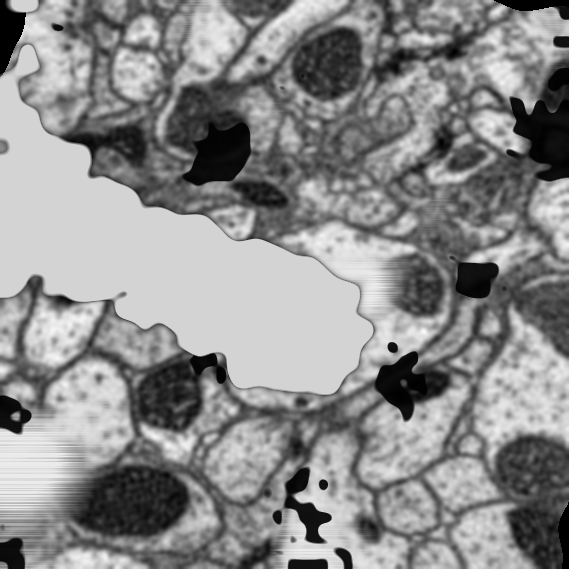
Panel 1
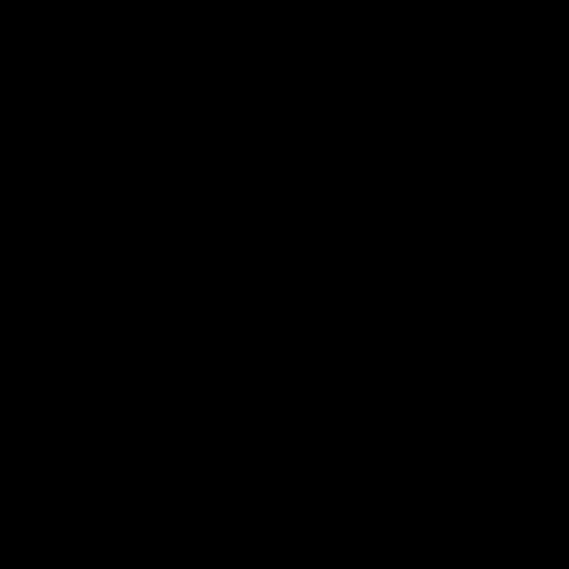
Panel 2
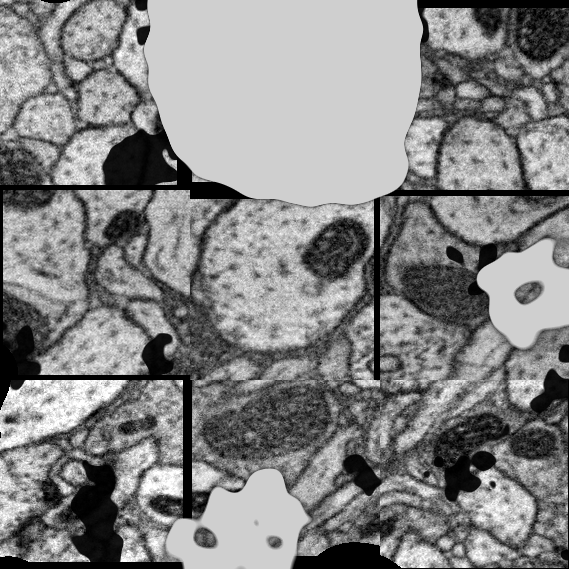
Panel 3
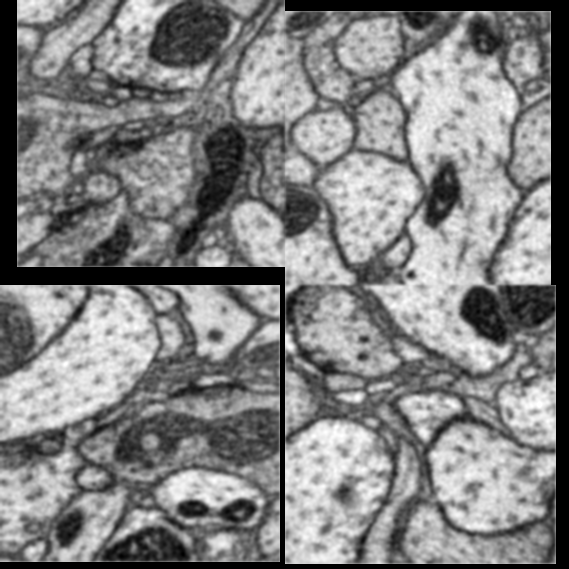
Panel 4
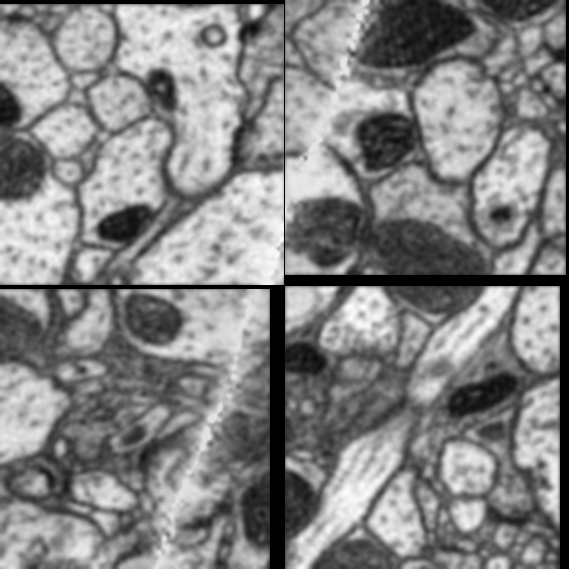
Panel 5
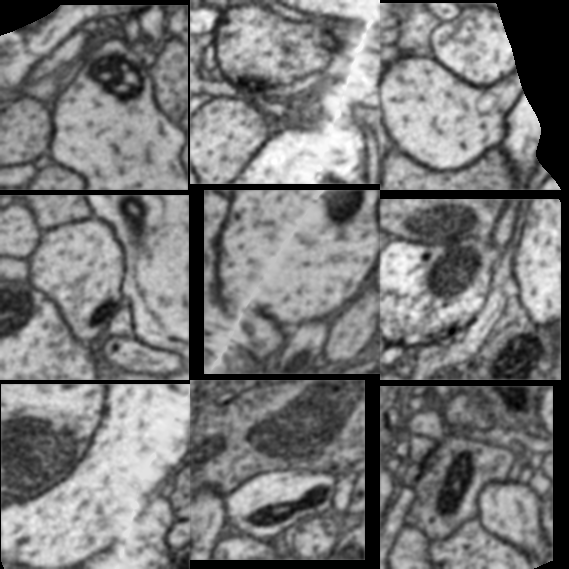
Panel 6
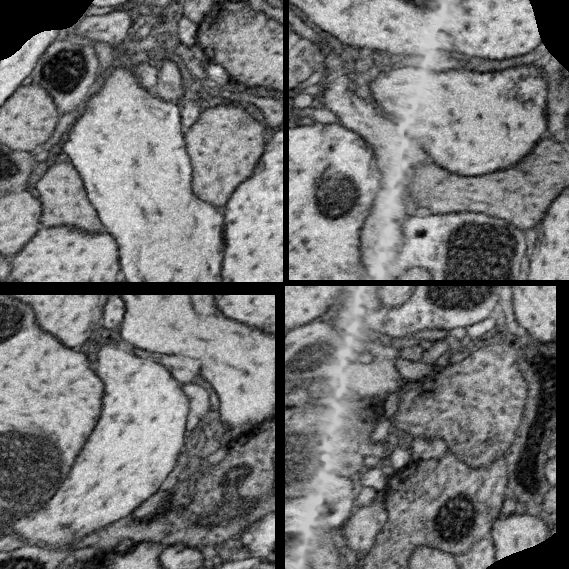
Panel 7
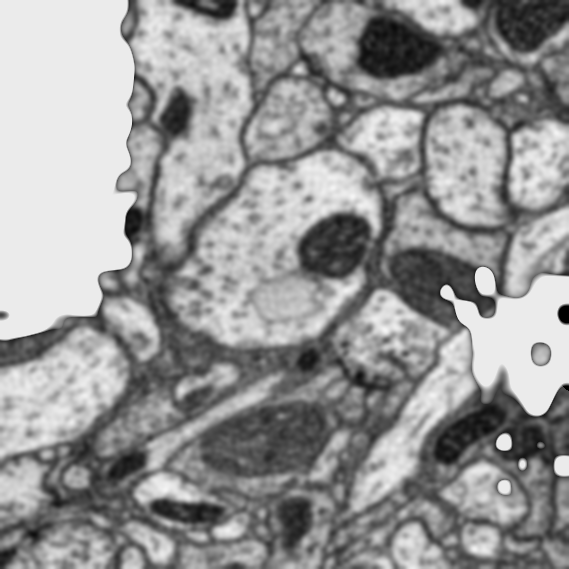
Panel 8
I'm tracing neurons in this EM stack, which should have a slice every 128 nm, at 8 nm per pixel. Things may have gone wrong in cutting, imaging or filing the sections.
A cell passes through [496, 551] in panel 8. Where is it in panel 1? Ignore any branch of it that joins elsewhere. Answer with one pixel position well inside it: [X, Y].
[144, 30]

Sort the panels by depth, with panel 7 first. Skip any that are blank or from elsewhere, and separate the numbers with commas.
7, 4, 6, 3, 8, 5, 1

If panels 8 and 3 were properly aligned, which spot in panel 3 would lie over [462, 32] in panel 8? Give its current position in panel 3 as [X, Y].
[471, 40]

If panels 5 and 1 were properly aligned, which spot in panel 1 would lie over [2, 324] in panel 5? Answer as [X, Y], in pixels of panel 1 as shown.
[550, 302]

